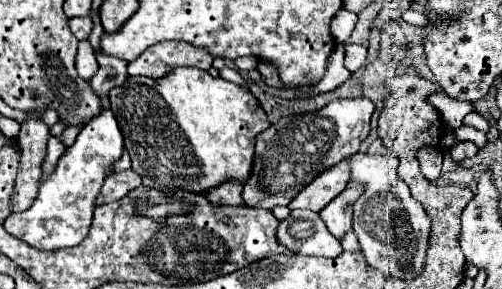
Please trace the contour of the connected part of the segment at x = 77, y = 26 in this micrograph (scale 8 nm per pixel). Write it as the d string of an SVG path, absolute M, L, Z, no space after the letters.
M75 17L75 19L69 19L69 27L77 39L87 39L93 29L93 21L89 17Z

